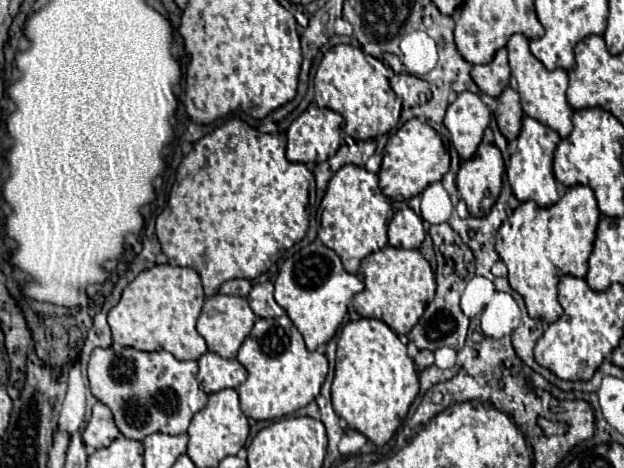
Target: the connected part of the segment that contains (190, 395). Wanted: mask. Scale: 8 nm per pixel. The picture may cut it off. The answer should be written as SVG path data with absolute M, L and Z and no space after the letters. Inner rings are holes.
M131 346L95 348L89 360L93 396L109 406L115 426L125 438L143 440L149 434L183 434L191 418L207 404L207 394L197 382L197 362L181 362L169 352L141 352Z

